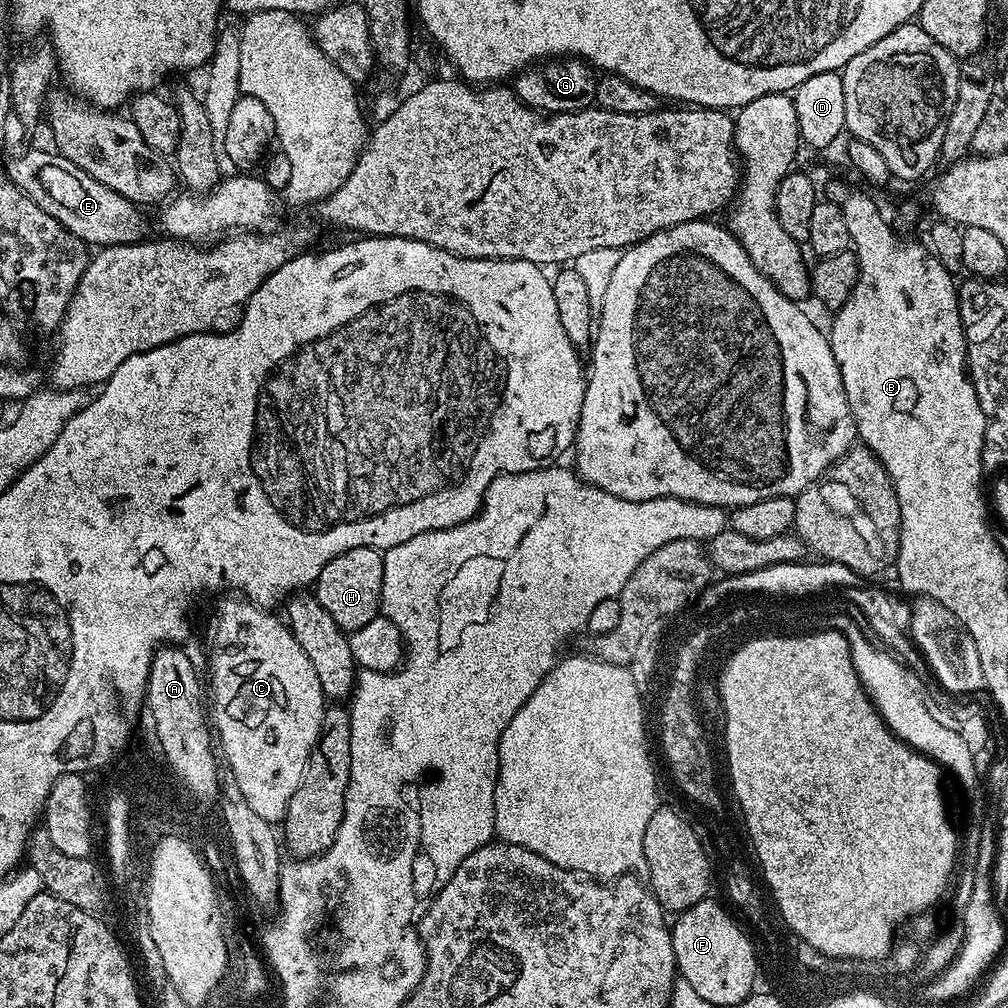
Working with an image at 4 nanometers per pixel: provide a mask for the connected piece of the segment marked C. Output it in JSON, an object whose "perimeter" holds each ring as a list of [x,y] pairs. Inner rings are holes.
{"perimeter":[[[230,598],[225,605],[220,638],[216,640],[215,661],[210,665],[210,720],[218,737],[219,749],[221,746],[228,759],[231,779],[235,780],[238,790],[242,790],[251,808],[261,818],[266,818],[266,822],[276,826],[283,821],[290,798],[294,798],[294,790],[298,790],[308,769],[310,754],[320,739],[326,697],[306,650],[298,646],[298,638],[287,623],[281,617],[279,620],[272,615],[276,614],[260,608],[247,598]]]}

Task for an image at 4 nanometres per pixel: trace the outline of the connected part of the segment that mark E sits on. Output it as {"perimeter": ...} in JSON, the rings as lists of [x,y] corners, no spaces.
{"perimeter":[[[32,148],[16,156],[6,165],[8,177],[22,189],[30,199],[50,218],[54,218],[70,234],[74,234],[85,245],[107,246],[109,244],[139,244],[149,235],[141,205],[115,193],[102,182],[68,161],[58,151]]]}

